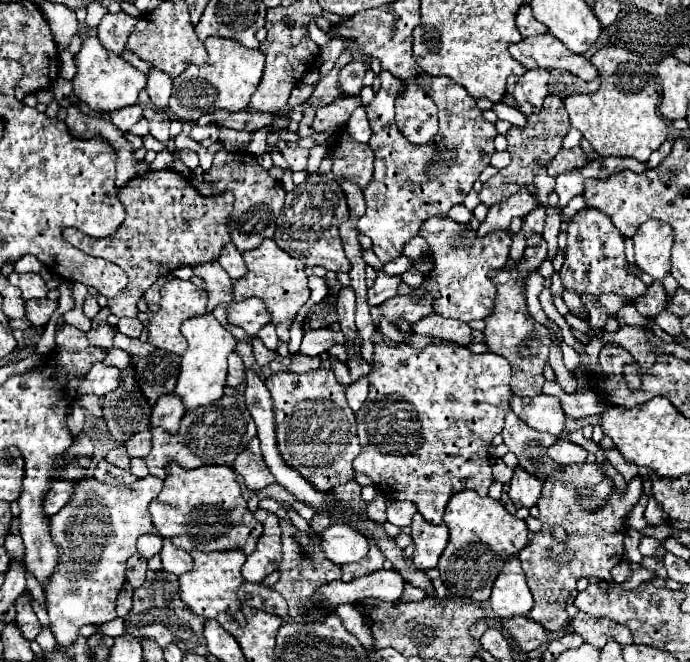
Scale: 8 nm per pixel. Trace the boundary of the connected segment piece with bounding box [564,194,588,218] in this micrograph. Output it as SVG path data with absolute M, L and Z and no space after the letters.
M578 194L578 196L574 196L574 198L568 202L568 206L564 208L564 218L572 218L572 216L574 216L578 210L582 210L582 208L588 208L588 204L586 204L584 196Z

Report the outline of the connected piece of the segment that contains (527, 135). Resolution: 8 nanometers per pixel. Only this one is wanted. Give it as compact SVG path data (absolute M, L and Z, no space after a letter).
M546 96L544 100L544 108L538 114L528 114L526 116L526 126L512 126L506 134L508 140L508 152L512 156L512 162L502 168L496 176L492 176L480 190L480 202L486 204L488 208L494 204L500 204L504 200L508 200L512 194L516 194L520 188L526 188L530 194L536 196L536 186L534 186L534 178L538 174L540 168L546 168L550 164L550 160L554 158L554 154L562 148L562 140L570 130L570 122L568 122L568 114L564 110L564 104L558 96Z

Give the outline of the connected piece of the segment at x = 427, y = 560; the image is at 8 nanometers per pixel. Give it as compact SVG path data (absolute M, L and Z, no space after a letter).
M416 512L412 518L412 540L416 542L416 550L412 554L414 566L418 570L436 568L448 542L448 528L446 524L430 524Z

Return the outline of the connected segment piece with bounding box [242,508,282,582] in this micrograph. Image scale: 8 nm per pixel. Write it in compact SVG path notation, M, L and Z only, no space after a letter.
M258 508L254 516L264 526L264 532L258 540L256 550L246 558L242 566L242 576L248 582L262 582L268 574L278 570L282 562L282 538L276 514Z

